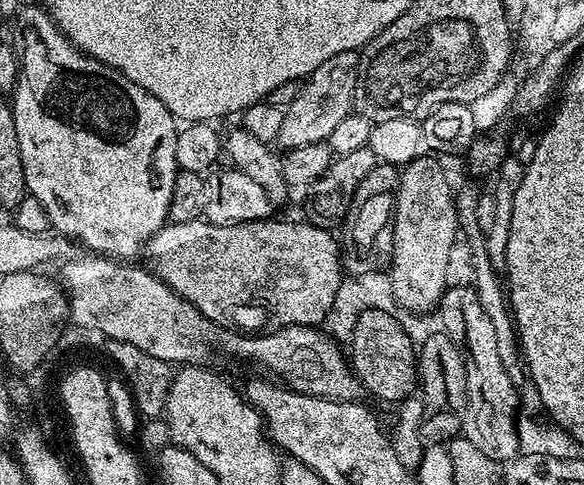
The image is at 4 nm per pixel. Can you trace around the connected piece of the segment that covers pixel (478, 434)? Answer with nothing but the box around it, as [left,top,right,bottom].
[437,283,521,462]

